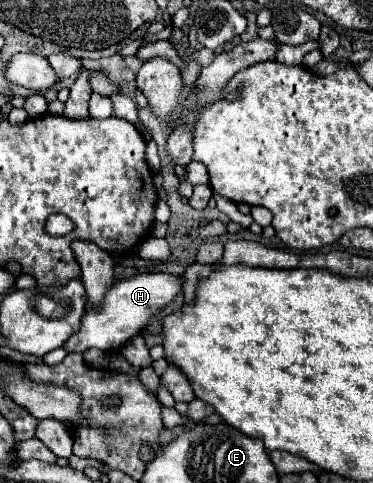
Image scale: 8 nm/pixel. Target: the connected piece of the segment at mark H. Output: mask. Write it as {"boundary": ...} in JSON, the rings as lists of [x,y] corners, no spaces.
{"boundary":[[[149,272],[149,274],[135,274],[125,280],[115,282],[101,306],[89,304],[83,318],[81,318],[81,328],[77,334],[73,334],[63,348],[67,354],[71,352],[85,352],[89,348],[97,348],[103,352],[113,352],[115,348],[119,350],[131,336],[139,334],[145,324],[149,322],[151,316],[155,316],[161,308],[165,308],[177,294],[181,292],[181,280],[177,280],[171,274],[161,274],[161,272]]]}

